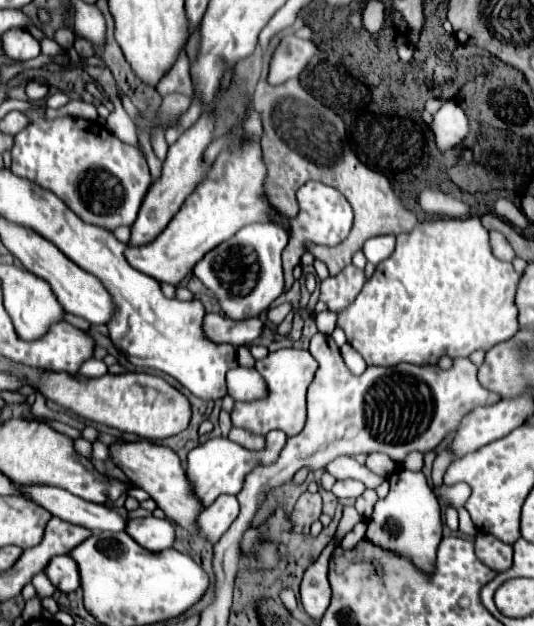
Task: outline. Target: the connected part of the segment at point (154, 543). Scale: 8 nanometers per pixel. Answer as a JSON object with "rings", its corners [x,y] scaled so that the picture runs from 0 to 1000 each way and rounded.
{"rings":[[[242,829],[238,851],[279,880],[309,880],[328,867],[328,839],[316,829]]]}

